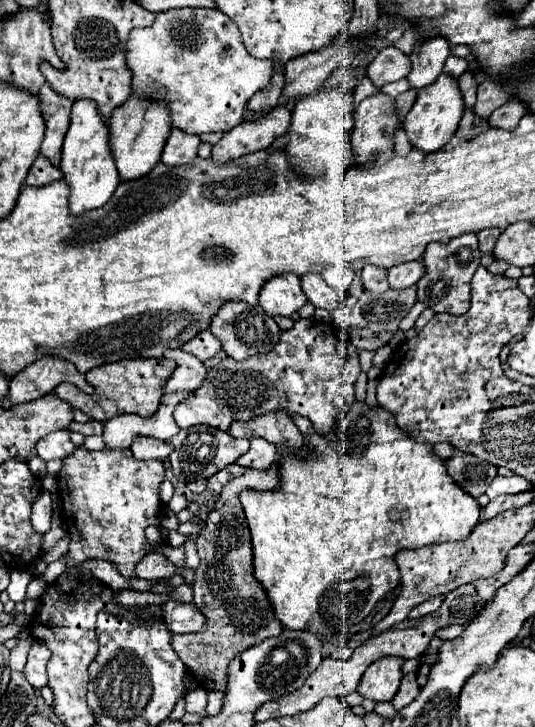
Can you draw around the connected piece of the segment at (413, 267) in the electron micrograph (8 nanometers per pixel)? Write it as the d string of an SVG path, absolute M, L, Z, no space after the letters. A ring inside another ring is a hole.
M406 262L406 264L396 264L388 268L388 284L394 290L402 290L406 286L416 284L424 274L422 262Z

